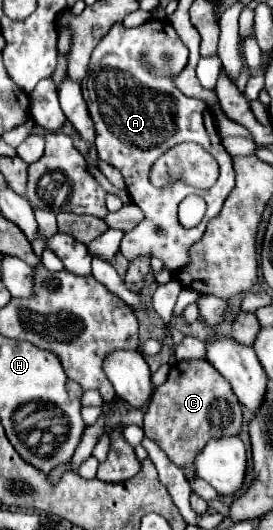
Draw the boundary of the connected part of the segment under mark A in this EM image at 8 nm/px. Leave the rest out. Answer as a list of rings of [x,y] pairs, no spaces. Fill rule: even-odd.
[[[150,19],[144,25],[132,29],[116,23],[92,51],[86,87],[90,95],[90,115],[96,127],[98,157],[122,171],[132,203],[138,205],[144,213],[144,219],[130,233],[124,235],[120,251],[128,261],[134,261],[136,257],[158,257],[164,261],[166,269],[178,271],[188,263],[188,247],[204,235],[206,223],[220,213],[226,197],[232,193],[234,169],[232,157],[222,145],[222,139],[214,127],[214,117],[210,117],[208,107],[204,115],[204,103],[182,95],[168,77],[170,73],[180,73],[188,61],[186,45],[180,41],[178,33],[176,39],[170,33],[176,33],[174,27],[170,27],[168,21],[160,19]],[[138,51],[140,55],[146,55],[150,59],[150,73],[142,63],[140,69],[134,67]],[[182,141],[194,141],[202,145],[218,161],[220,179],[212,189],[200,191],[186,185],[184,181],[172,181],[168,187],[158,189],[148,181],[150,169],[158,161],[158,157]],[[192,193],[200,195],[206,201],[208,211],[200,225],[196,225],[194,229],[184,229],[178,223],[176,211],[178,203]],[[156,227],[162,227],[162,233],[158,233]]]

